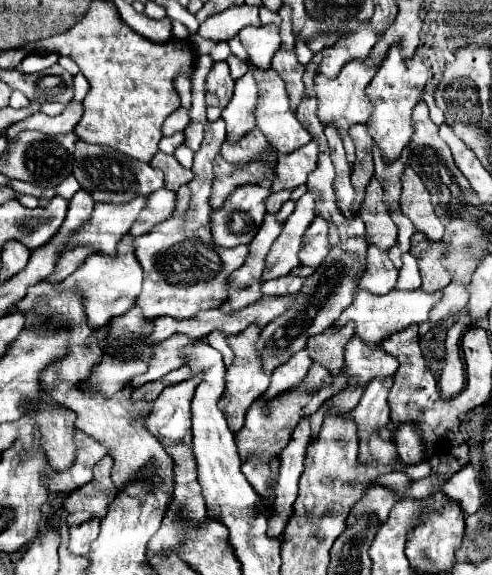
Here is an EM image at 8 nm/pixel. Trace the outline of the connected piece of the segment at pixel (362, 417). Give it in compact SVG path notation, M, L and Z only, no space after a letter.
M371 379L363 391L359 405L349 413L357 427L367 427L369 433L377 433L385 429L389 423L389 381L387 379Z

